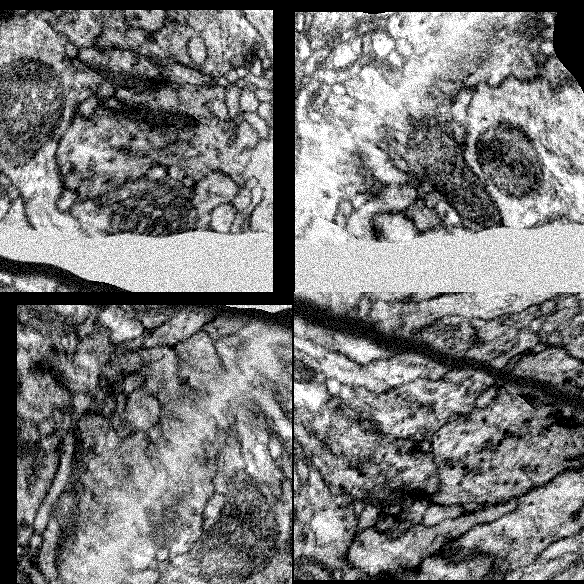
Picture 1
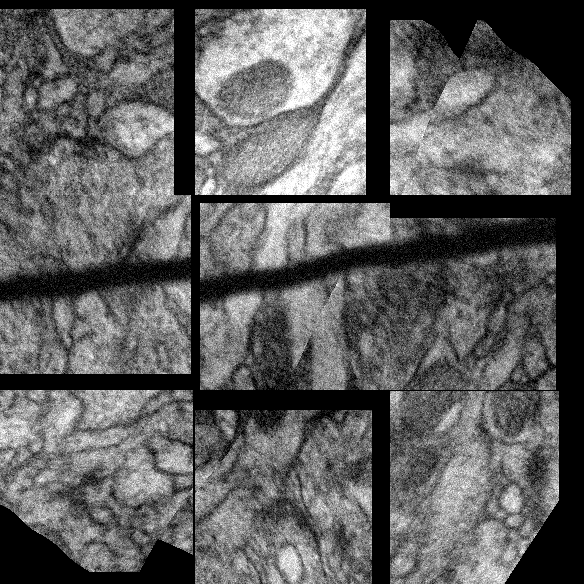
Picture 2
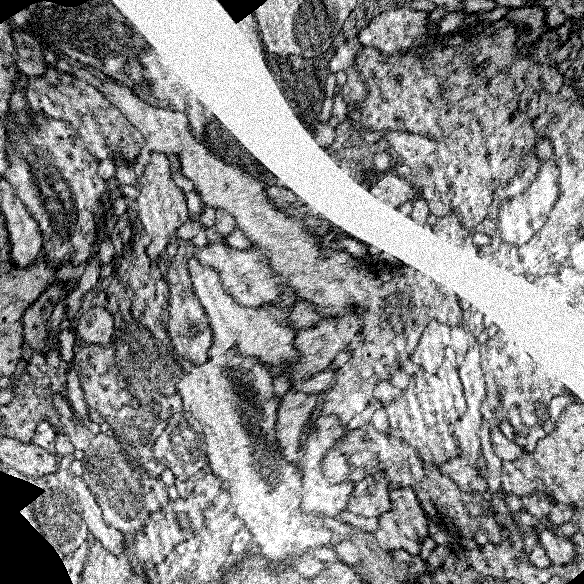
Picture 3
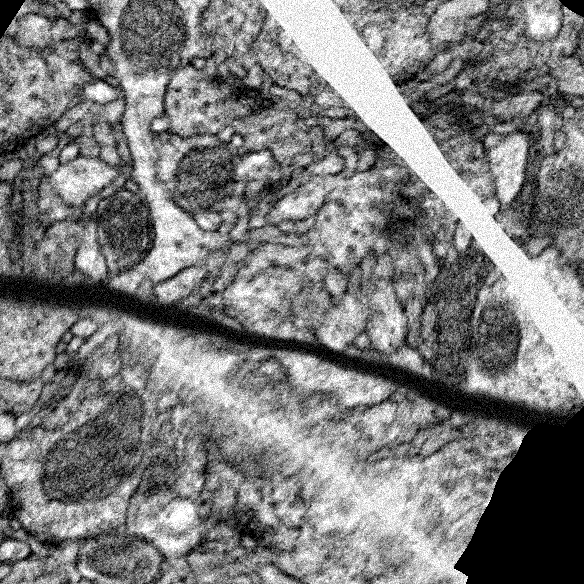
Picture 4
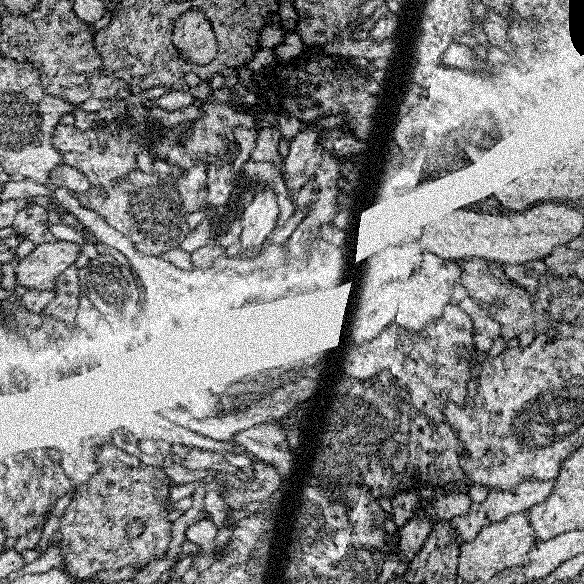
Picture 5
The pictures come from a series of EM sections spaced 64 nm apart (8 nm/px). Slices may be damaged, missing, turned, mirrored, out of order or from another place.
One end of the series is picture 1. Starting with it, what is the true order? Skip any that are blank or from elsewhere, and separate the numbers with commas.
1, 4, 5, 2, 3

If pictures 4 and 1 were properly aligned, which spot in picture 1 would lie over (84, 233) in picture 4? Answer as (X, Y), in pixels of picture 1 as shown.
(112, 317)

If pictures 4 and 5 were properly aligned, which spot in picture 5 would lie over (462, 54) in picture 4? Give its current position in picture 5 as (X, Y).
(287, 12)

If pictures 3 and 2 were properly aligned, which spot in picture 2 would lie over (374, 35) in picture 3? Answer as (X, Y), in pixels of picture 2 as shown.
(163, 127)

